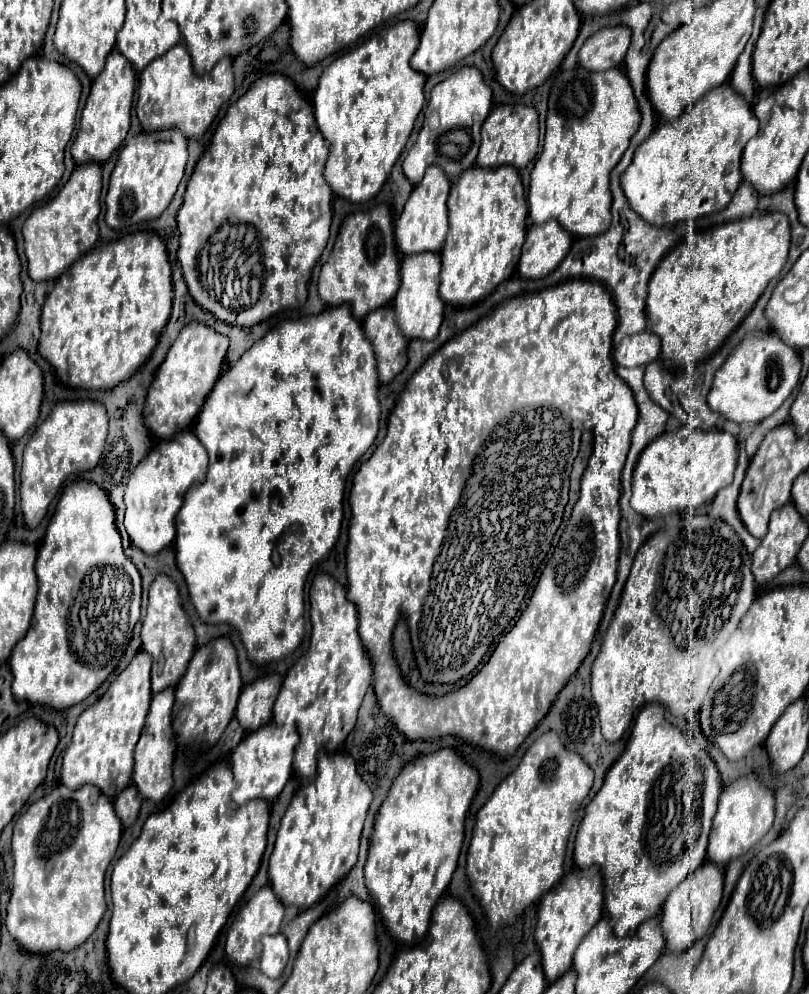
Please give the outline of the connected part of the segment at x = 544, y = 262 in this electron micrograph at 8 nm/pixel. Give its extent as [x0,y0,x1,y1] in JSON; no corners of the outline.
[519,220,573,278]

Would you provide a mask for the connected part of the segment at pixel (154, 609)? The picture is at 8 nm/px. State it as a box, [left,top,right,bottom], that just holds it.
[141,574,197,692]

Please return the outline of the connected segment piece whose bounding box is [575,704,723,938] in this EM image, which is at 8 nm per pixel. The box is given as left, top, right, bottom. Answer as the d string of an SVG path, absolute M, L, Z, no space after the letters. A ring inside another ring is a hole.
M645 706L637 716L633 734L621 758L611 766L601 790L585 808L577 838L575 864L579 868L599 868L605 882L605 910L611 918L613 932L619 938L635 934L635 928L659 914L669 892L699 864L707 854L707 836L723 790L719 772L711 756L689 740L679 726L663 718L661 706Z

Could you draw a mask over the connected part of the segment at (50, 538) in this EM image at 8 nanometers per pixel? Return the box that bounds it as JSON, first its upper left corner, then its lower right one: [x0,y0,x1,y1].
[9,480,141,710]

